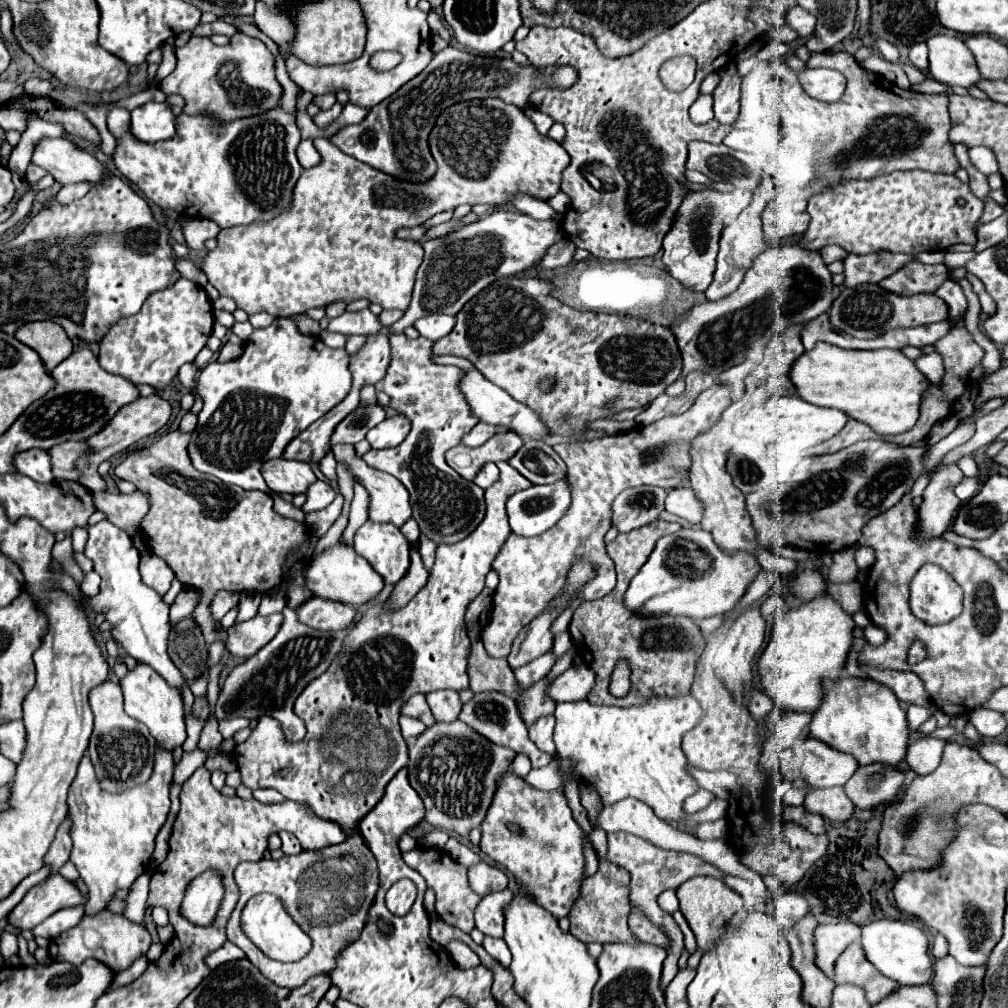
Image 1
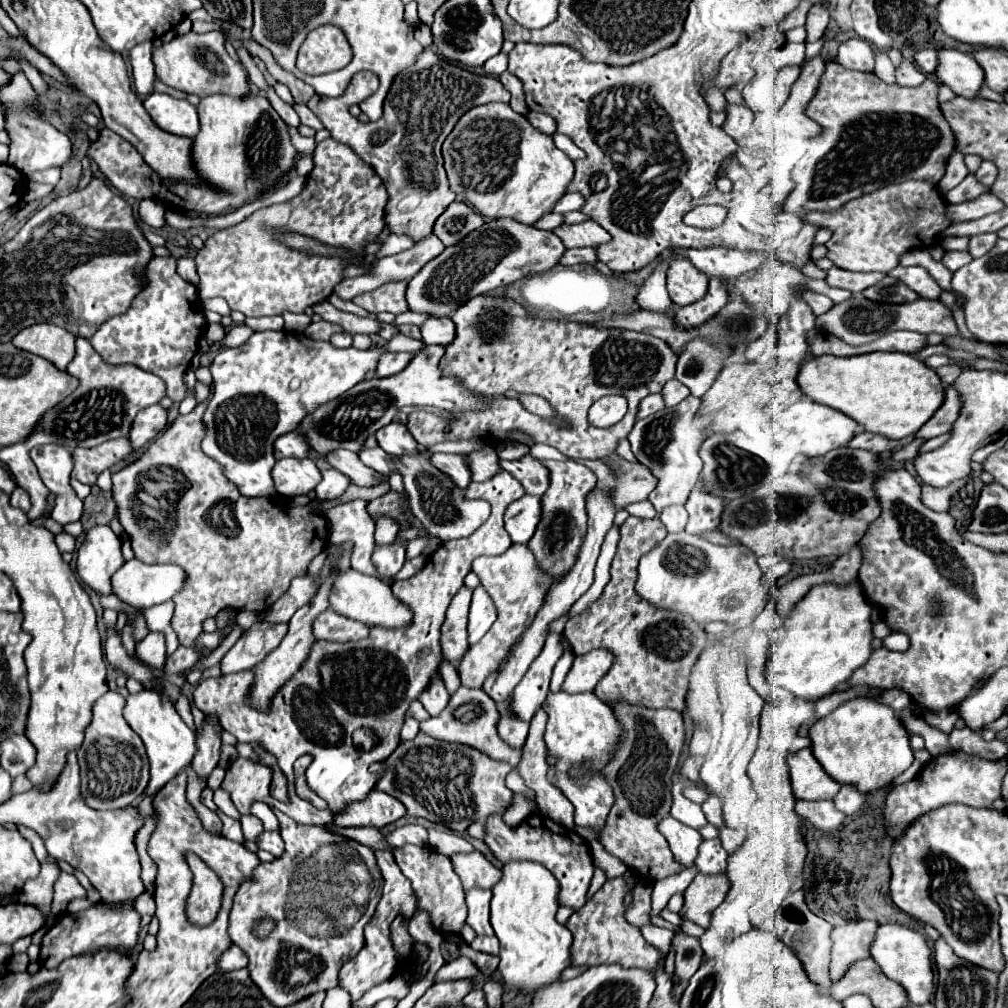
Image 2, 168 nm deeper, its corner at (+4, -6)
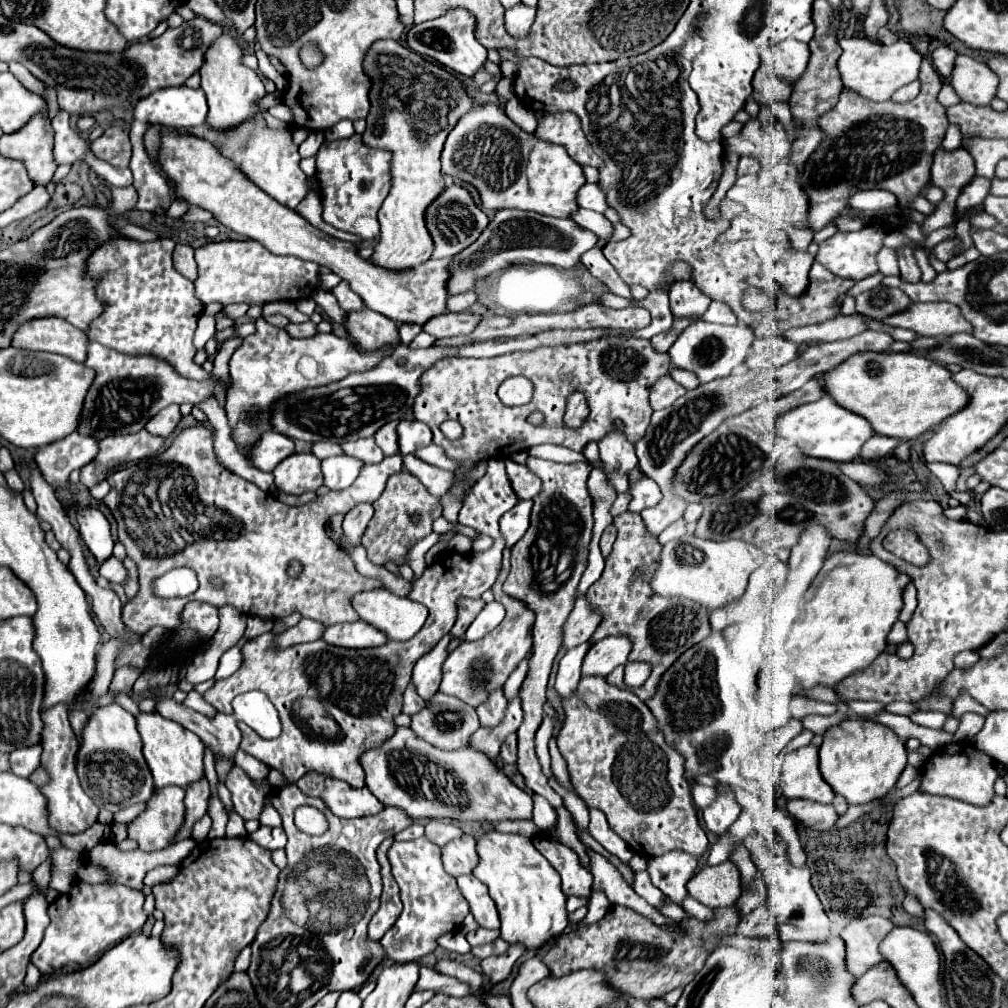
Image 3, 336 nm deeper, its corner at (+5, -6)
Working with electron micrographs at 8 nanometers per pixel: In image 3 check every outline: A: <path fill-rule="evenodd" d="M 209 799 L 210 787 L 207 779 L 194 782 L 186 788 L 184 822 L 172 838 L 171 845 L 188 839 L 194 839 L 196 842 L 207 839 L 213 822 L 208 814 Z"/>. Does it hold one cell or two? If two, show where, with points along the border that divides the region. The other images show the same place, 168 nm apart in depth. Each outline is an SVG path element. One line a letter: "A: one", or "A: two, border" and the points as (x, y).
A: two, border (207, 813), (192, 825), (192, 838)

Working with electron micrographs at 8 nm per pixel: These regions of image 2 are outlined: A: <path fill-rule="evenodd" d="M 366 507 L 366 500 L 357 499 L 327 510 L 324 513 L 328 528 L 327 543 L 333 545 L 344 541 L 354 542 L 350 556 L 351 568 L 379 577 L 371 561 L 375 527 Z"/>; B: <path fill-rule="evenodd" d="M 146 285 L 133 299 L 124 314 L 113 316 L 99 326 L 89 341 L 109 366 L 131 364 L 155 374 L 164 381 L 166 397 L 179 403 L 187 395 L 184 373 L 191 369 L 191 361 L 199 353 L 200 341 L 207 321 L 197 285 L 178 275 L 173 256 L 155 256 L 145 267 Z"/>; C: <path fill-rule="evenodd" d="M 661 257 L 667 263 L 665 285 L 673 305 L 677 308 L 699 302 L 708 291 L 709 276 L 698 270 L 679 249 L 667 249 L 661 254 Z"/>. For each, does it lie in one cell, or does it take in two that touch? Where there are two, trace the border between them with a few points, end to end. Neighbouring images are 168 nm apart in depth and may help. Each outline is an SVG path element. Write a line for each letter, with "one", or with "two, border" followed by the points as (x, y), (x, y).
A: one
B: one
C: one

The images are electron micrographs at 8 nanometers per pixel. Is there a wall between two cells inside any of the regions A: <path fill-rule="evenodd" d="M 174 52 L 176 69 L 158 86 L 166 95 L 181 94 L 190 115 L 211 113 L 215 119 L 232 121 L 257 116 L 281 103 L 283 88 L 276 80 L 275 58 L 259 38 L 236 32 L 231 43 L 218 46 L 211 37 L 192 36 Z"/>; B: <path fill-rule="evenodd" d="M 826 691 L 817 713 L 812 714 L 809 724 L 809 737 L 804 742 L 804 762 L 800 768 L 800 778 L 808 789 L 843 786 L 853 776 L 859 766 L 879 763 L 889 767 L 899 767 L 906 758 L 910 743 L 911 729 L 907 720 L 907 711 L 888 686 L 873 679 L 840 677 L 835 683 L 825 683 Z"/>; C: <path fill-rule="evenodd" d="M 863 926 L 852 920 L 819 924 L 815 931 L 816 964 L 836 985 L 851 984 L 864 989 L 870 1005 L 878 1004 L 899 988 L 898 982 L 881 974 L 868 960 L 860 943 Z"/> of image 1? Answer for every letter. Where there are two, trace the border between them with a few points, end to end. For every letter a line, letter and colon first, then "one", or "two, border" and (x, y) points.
A: one
B: two, border (810, 737), (815, 737), (837, 750), (850, 754), (859, 765)
C: two, border (859, 942), (853, 943), (835, 961), (833, 978)

